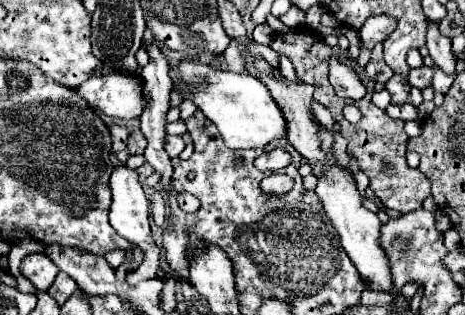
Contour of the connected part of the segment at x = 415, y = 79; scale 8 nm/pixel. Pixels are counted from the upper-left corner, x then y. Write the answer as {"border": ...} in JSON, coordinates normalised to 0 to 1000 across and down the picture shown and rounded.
{"border":[[[912,206],[908,219],[903,219],[903,213],[899,213],[899,219],[882,219],[882,238],[877,238],[882,257],[877,257],[877,263],[882,263],[886,276],[895,276],[895,283],[908,289],[908,283],[925,276],[925,263],[929,263],[929,232],[933,232],[933,225],[929,225],[925,213],[916,213],[916,206]]]}

